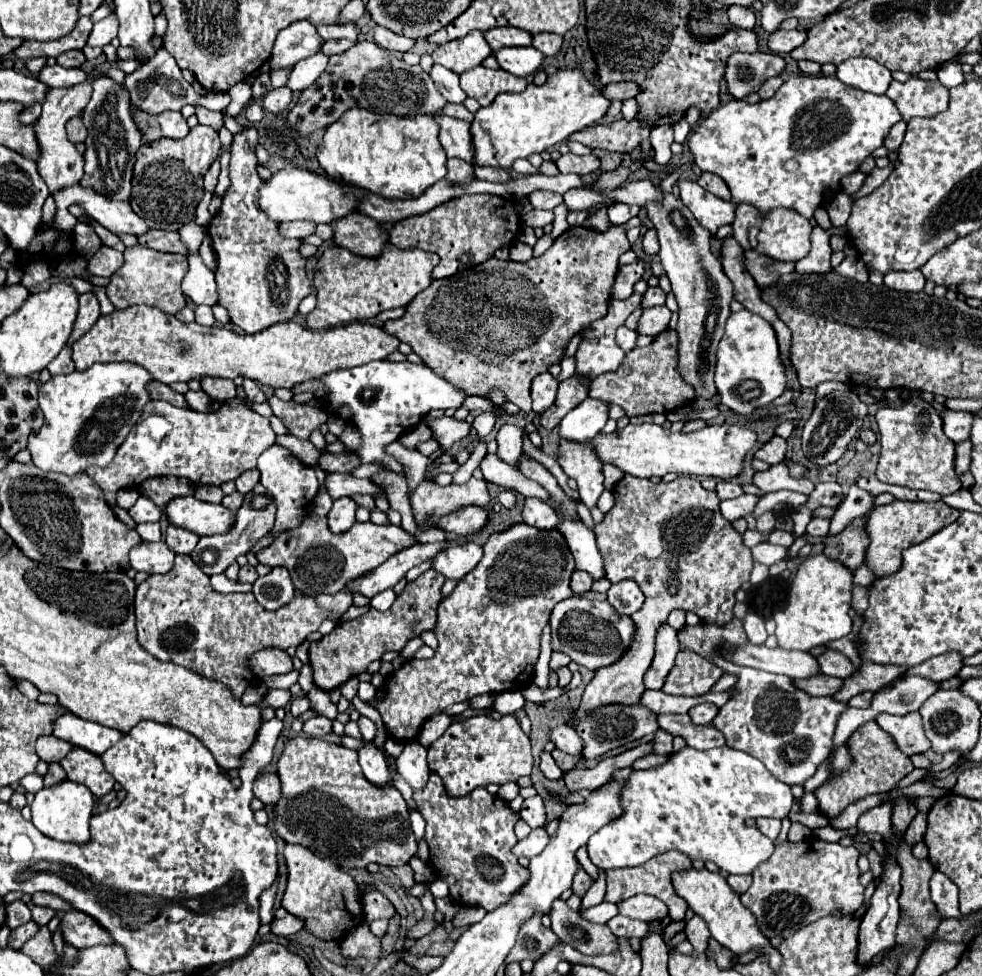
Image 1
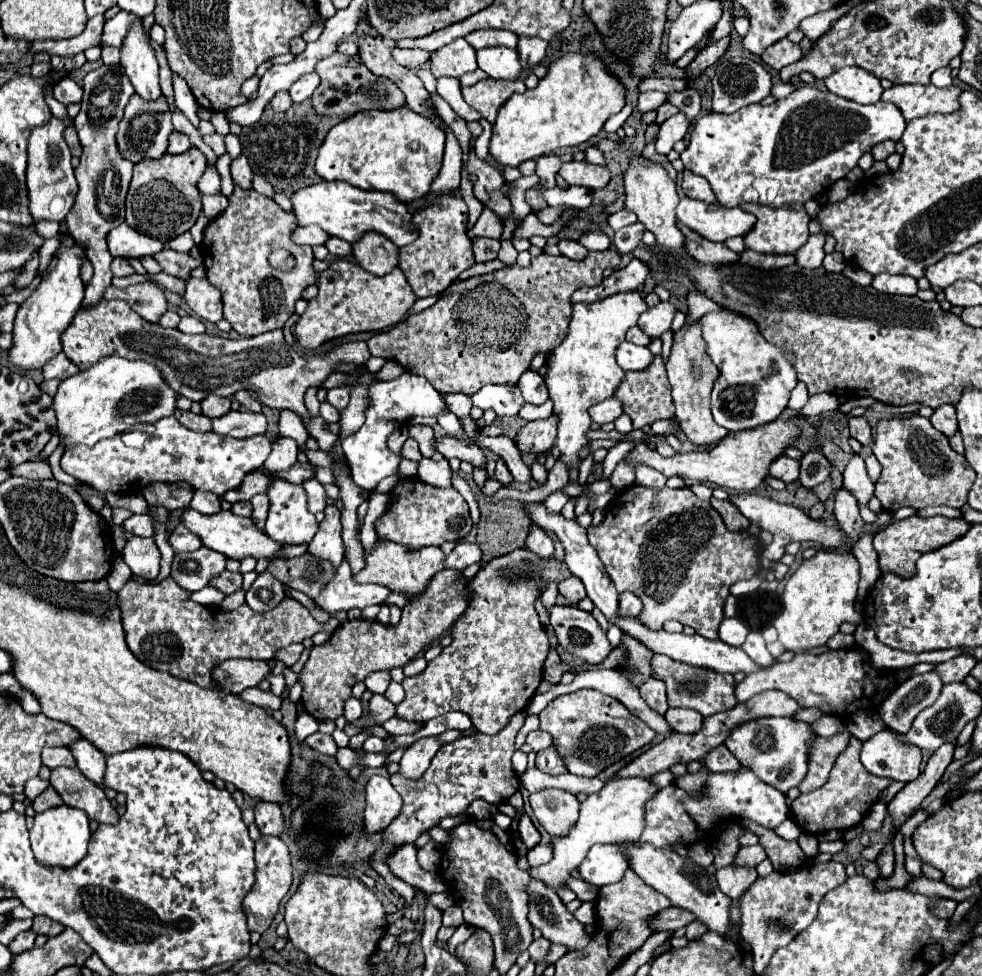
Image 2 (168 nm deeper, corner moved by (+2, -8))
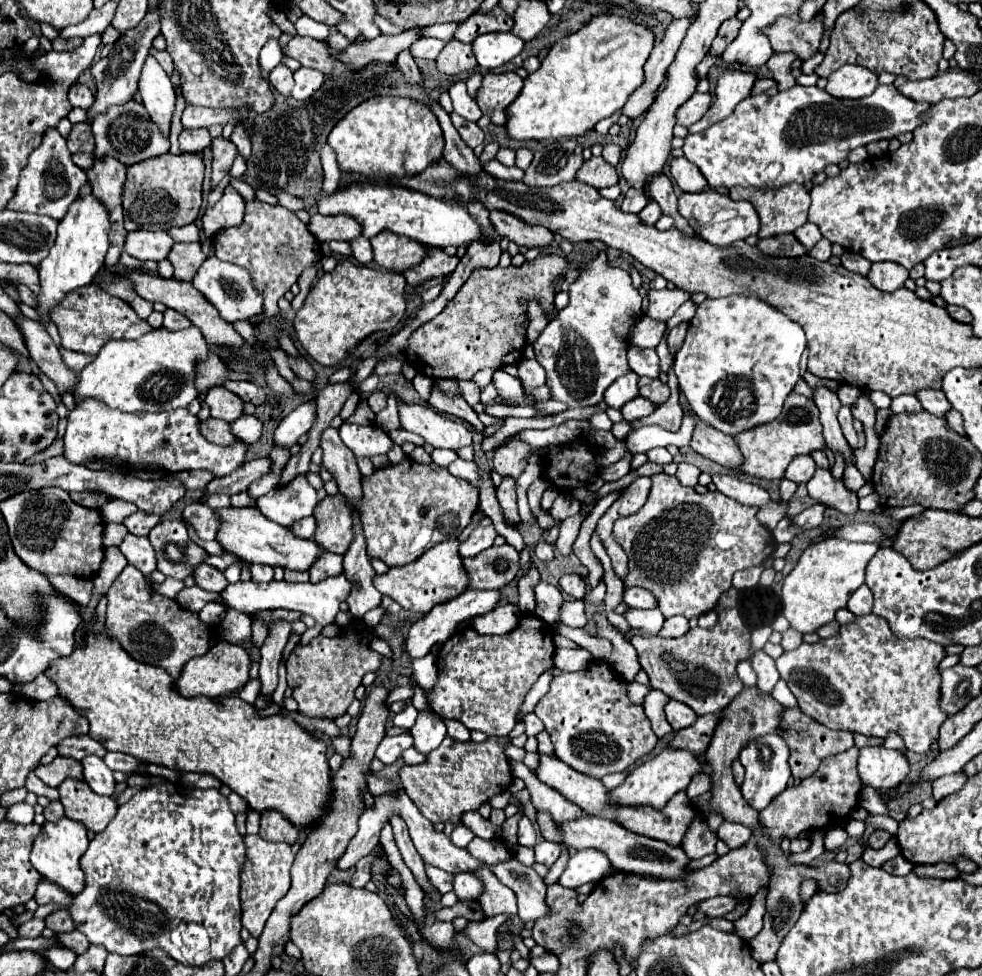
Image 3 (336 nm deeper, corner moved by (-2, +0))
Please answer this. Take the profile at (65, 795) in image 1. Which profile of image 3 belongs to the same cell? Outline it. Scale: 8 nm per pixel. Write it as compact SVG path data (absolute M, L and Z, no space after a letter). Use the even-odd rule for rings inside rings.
M62 817L56 823L46 821L42 825L42 831L34 841L30 861L42 877L54 881L56 885L60 885L68 893L80 893L82 885L84 885L84 873L82 873L78 861L86 849L88 849L88 831L84 829L84 825L80 825L80 821L72 821L68 817Z

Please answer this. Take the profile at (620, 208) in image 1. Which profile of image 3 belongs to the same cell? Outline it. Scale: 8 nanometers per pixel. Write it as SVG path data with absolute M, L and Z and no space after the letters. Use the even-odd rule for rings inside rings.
M628 189L626 195L624 195L624 199L622 199L622 207L620 209L624 213L636 213L638 215L646 207L646 203L648 203L648 199L640 191Z

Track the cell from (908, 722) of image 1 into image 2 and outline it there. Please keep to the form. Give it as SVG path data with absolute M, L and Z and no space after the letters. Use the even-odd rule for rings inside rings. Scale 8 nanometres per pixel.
M884 729L862 745L860 761L868 773L910 783L920 775L922 753L914 745L900 745L892 729Z

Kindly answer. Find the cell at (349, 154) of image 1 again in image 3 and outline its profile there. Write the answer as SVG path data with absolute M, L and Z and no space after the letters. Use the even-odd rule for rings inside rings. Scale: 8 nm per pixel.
M372 97L354 107L346 117L342 117L336 123L336 127L328 135L328 145L338 157L340 171L346 175L356 173L366 179L402 179L402 177L414 177L416 173L432 165L432 161L442 161L444 137L438 119L428 109L428 105L402 97Z

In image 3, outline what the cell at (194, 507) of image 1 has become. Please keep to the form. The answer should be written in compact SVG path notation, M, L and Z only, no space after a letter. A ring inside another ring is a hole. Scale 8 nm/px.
M224 507L216 513L220 513L220 533L216 533L216 541L224 547L224 551L240 557L246 563L264 563L272 567L278 565L284 569L308 571L318 557L316 541L296 537L288 527L268 521L256 507Z

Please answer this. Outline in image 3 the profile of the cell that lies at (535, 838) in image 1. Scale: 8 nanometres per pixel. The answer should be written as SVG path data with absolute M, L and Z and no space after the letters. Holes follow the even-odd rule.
M540 841L538 845L534 845L534 851L536 851L536 861L548 867L560 857L560 849L558 845L552 845L552 841Z

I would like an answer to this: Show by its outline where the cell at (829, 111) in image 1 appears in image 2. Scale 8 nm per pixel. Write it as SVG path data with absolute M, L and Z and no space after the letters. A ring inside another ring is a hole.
M800 87L790 97L778 99L774 105L750 105L738 109L732 115L708 113L694 123L690 141L680 153L684 167L696 175L702 175L720 205L738 207L740 203L752 201L768 207L782 207L786 203L806 203L826 193L828 187L842 179L850 169L856 167L858 159L868 153L880 141L900 141L906 129L906 121L896 105L878 101L872 105L860 105L816 87Z

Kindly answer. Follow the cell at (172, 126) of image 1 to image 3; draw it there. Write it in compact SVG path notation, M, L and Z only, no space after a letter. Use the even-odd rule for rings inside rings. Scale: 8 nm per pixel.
M182 129L178 141L180 141L182 151L200 153L206 145L210 145L212 137L208 135L208 129Z

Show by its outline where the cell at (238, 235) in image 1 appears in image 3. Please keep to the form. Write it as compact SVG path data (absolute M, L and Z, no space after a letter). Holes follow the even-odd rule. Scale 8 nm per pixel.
M260 199L246 201L244 221L238 227L228 227L228 229L218 231L212 237L212 243L214 243L218 259L230 261L248 269L252 283L264 297L264 311L252 317L250 323L262 323L262 321L276 317L280 313L278 299L282 299L290 291L290 287L298 281L300 273L306 267L312 267L320 261L320 249L318 249L320 245L316 237L312 237L312 233L306 229L306 225L290 209L282 205L270 205ZM282 243L288 243L294 247L290 257L274 255L274 247Z

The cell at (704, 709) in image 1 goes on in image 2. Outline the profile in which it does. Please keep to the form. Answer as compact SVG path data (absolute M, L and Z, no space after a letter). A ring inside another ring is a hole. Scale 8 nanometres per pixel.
M668 709L664 719L676 733L696 733L702 725L702 717L694 709Z

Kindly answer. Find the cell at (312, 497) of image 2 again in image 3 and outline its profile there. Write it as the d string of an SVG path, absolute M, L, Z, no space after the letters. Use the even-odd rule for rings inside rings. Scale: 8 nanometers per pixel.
M306 475L296 477L284 489L274 489L256 501L260 513L274 523L290 527L296 519L314 513L318 499L316 489L308 483Z

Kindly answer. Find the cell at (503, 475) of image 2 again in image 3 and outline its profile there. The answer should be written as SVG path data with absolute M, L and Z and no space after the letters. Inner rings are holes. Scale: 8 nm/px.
M502 477L502 483L496 489L496 495L498 495L498 501L502 505L504 517L510 521L510 525L518 523L520 517L518 517L518 509L516 509L516 479L514 477Z

